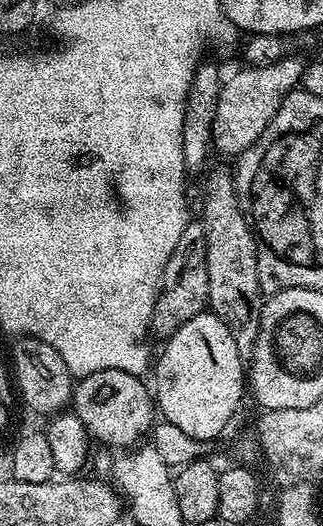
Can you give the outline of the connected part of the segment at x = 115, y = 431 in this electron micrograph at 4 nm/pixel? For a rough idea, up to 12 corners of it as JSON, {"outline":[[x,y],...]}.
{"outline":[[142,376],[78,378],[71,405],[94,440],[135,447],[157,406]]}

